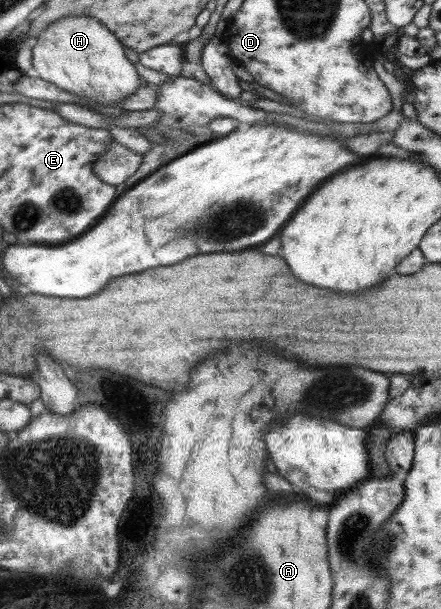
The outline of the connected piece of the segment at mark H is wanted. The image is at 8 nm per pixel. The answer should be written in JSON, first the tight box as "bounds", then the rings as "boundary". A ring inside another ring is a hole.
{"bounds":[31,17,140,106],"boundary":[[[64,17],[48,25],[31,47],[32,68],[38,78],[90,104],[112,106],[124,102],[140,86],[134,65],[126,59],[123,45],[96,19]]]}

